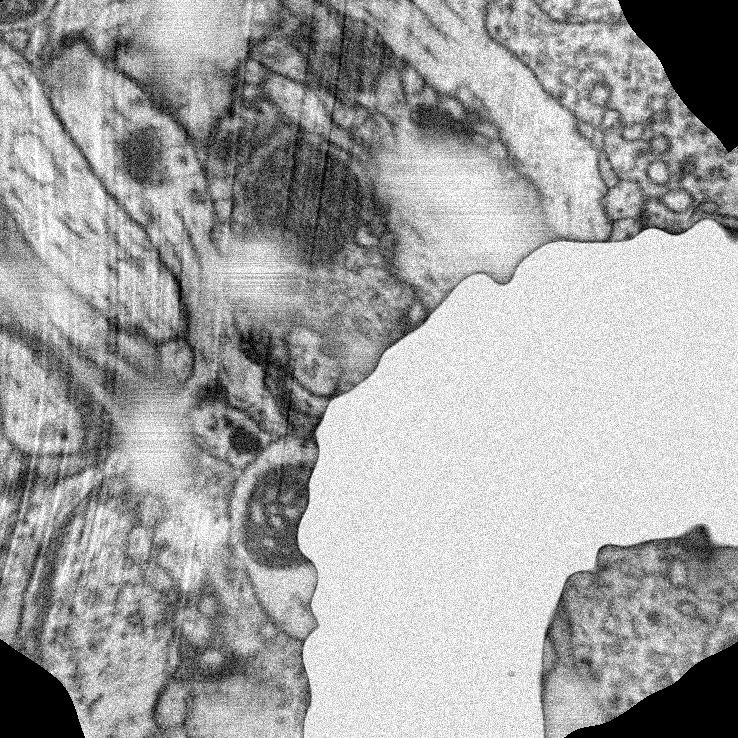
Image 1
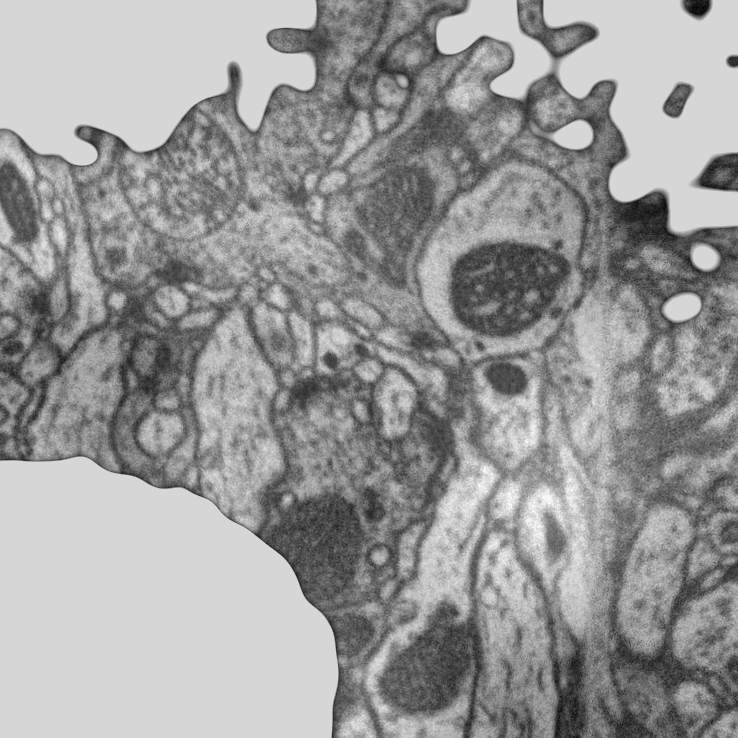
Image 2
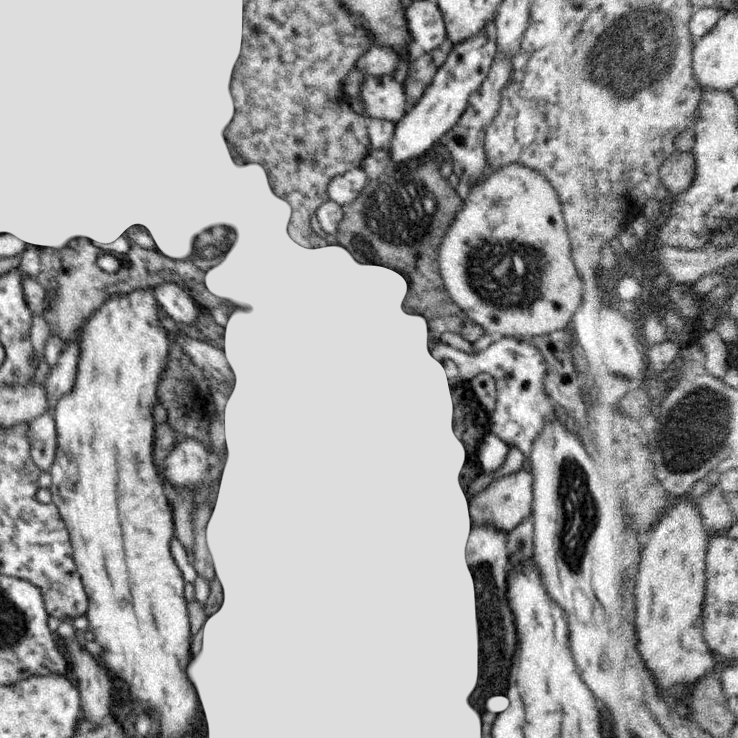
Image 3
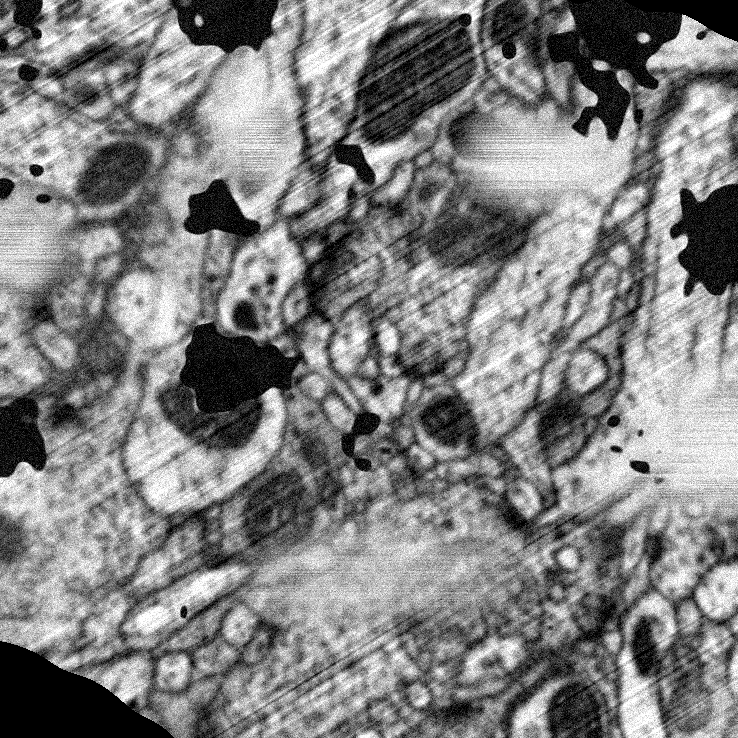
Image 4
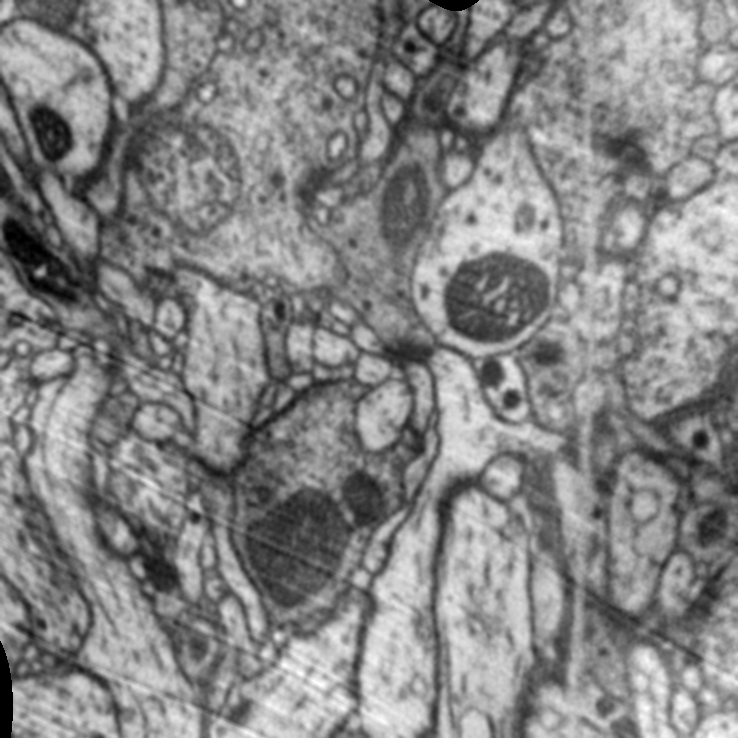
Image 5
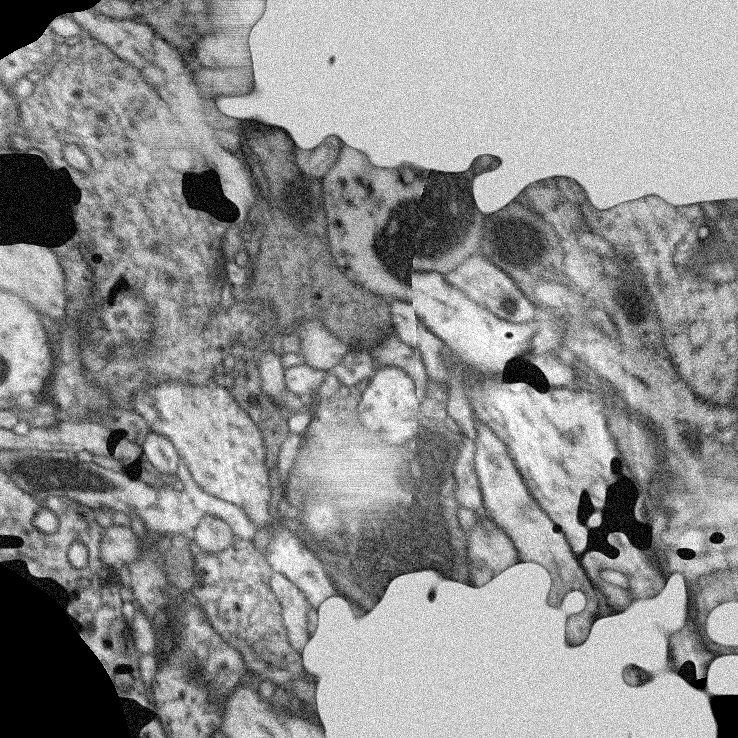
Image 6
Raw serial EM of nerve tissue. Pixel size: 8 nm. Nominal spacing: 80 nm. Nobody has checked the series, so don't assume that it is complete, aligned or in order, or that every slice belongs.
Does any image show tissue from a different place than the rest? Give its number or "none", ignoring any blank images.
none

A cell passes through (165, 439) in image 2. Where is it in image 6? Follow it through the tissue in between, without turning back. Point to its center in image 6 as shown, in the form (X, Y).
(213, 535)

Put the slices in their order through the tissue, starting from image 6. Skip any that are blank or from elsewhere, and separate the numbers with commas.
6, 5, 1, 2, 4, 3

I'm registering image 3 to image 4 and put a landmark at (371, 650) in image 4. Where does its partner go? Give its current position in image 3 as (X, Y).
(244, 124)

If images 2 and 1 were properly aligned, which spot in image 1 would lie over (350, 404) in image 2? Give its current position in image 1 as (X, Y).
(349, 349)

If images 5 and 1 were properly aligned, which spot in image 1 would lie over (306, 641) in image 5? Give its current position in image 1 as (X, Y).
(233, 110)

